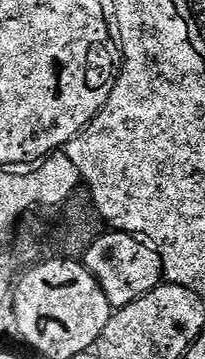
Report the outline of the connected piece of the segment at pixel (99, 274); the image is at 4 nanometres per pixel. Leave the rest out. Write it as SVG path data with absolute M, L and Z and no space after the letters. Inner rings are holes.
M104 231L97 242L89 246L85 267L91 271L101 290L105 290L105 298L109 298L115 310L129 306L129 302L137 302L137 298L145 298L145 294L164 283L163 263L158 248L129 232Z

